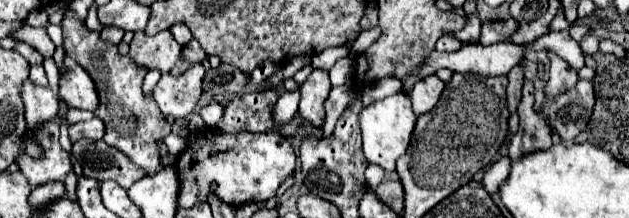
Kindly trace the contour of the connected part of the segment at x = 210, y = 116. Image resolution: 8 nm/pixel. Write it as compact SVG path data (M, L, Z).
M220 103L208 104L200 110L200 116L207 126L216 125L223 116L223 106Z

